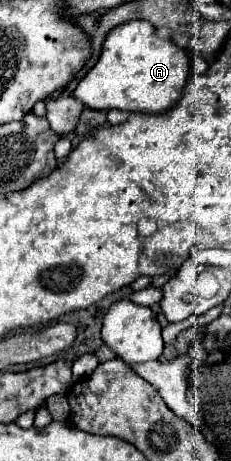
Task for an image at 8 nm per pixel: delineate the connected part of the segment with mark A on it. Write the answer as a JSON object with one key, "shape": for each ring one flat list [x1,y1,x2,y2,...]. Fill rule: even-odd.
{"shape":[[128,21,128,25,118,25,104,41,102,55,98,63,86,73,86,77,78,83,74,97,78,97,86,107,110,111,134,111,134,113,164,113,172,109,180,97,182,89,186,87,186,81,190,79,190,63,192,57,186,49,180,49,170,39,160,39,156,35,156,29,148,21]]}

